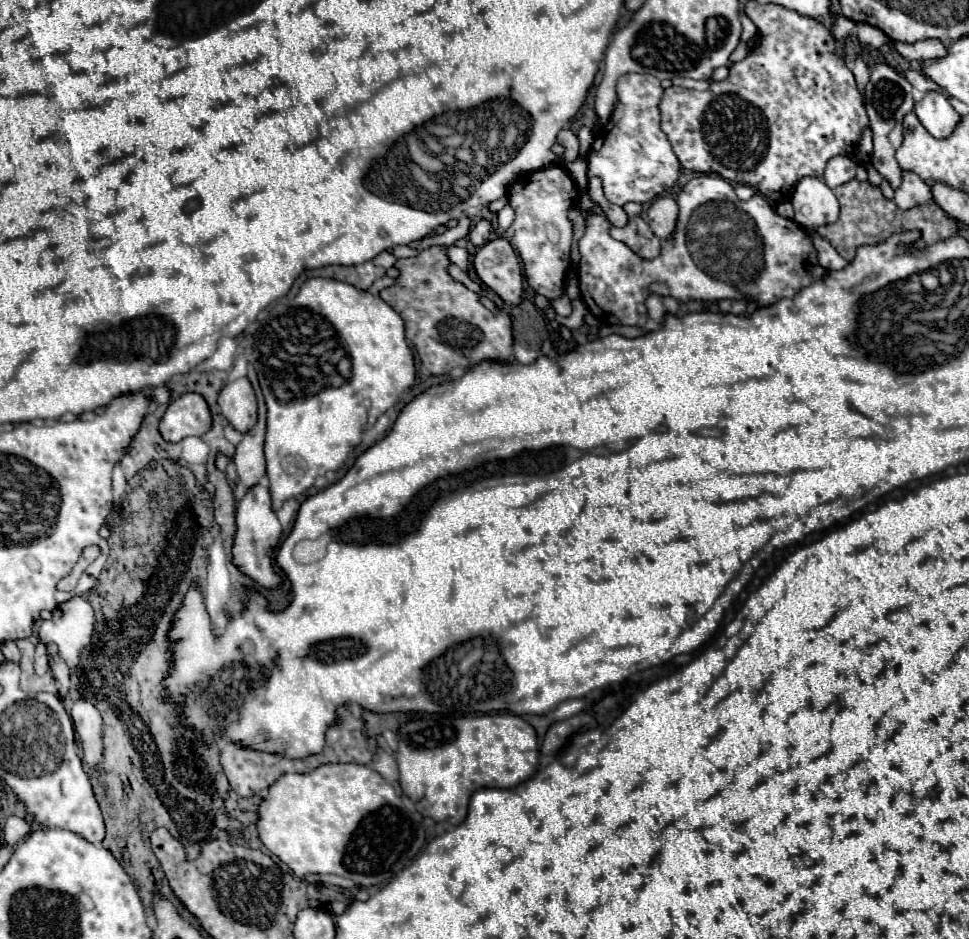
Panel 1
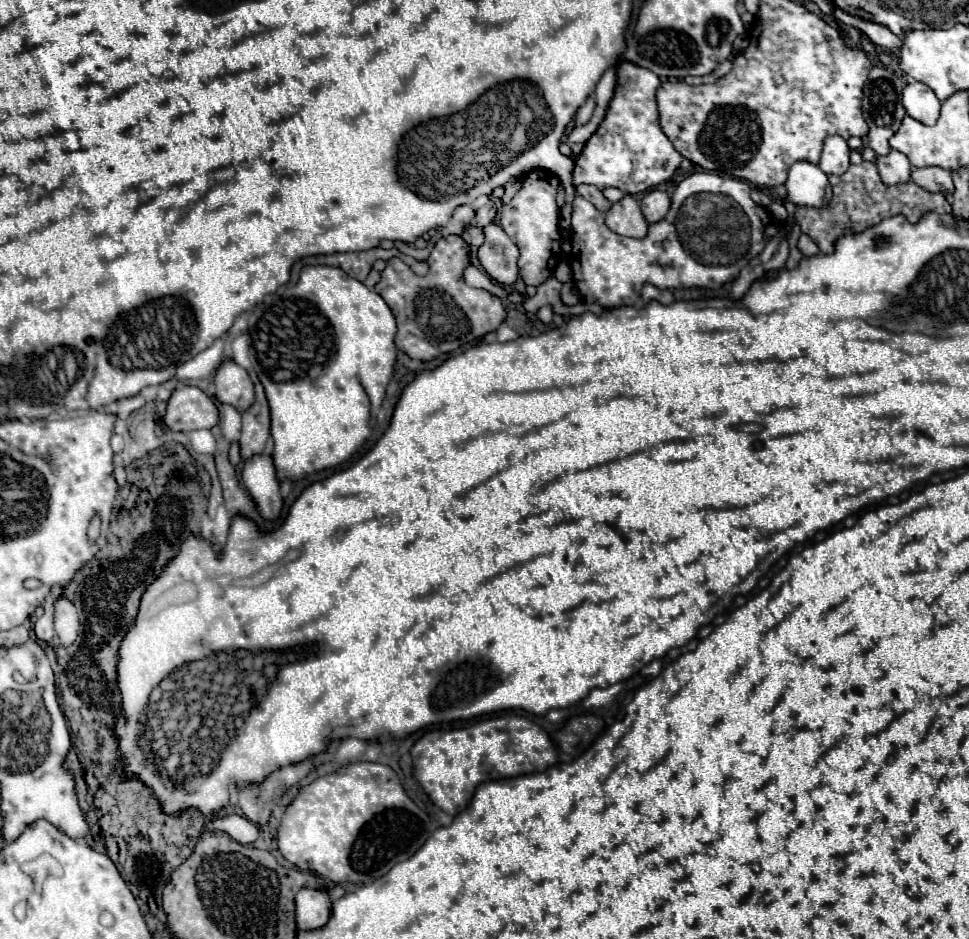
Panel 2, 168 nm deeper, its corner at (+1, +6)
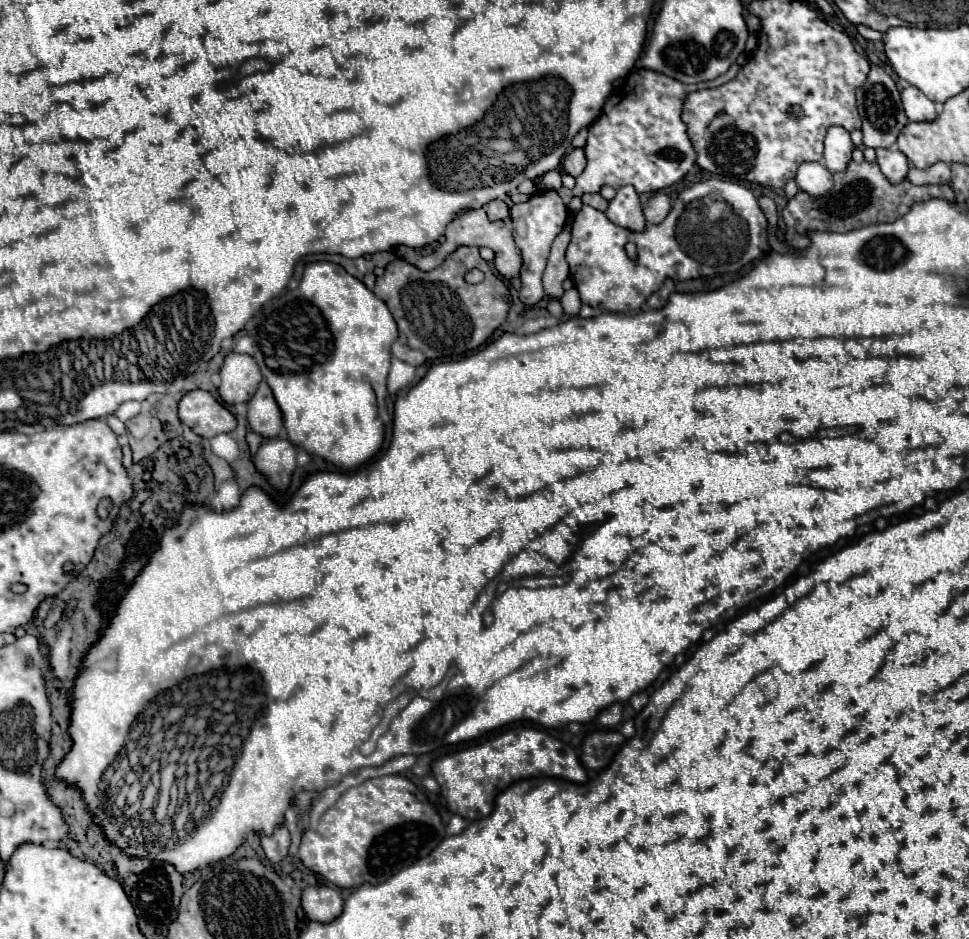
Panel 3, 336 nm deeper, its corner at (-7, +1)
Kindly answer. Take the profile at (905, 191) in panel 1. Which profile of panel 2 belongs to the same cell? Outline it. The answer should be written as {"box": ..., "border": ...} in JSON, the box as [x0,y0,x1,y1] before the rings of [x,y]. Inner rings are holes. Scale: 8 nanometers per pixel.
{"box":[878,149,912,185],"border":[[[894,149],[888,155],[878,157],[878,171],[886,185],[902,185],[912,177],[912,165],[908,157]]]}

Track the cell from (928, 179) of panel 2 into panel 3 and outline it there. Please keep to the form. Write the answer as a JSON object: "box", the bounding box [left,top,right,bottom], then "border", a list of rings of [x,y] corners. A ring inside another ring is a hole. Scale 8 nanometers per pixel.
{"box":[906,162,950,184],"border":[[[936,162],[930,168],[910,168],[906,178],[912,184],[948,184],[950,182],[950,166],[946,162]]]}

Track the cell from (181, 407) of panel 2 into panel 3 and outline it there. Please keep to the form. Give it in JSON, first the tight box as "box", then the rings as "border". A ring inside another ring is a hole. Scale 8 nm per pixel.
{"box":[178,390,236,438],"border":[[[192,390],[178,406],[180,420],[188,424],[198,436],[212,438],[222,432],[232,432],[236,428],[236,418],[226,410],[210,392]]]}

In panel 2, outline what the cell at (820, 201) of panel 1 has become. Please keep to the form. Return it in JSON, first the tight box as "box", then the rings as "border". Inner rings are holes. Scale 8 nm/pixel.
{"box":[786,161,832,207],"border":[[[798,161],[790,167],[786,191],[786,199],[798,207],[824,207],[832,195],[828,175],[808,161]]]}

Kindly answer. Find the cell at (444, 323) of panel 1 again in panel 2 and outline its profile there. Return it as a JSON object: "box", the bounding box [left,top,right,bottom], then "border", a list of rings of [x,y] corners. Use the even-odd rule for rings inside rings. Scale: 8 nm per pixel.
{"box":[374,235,506,361],"border":[[[460,235],[440,237],[436,241],[428,257],[430,271],[426,277],[414,275],[398,257],[388,259],[386,263],[382,281],[374,287],[374,291],[388,303],[398,321],[396,347],[412,359],[430,361],[442,355],[442,351],[450,353],[466,347],[486,333],[496,331],[506,319],[506,309],[496,295],[484,289],[472,289],[464,283],[460,267],[468,265],[468,245]]]}

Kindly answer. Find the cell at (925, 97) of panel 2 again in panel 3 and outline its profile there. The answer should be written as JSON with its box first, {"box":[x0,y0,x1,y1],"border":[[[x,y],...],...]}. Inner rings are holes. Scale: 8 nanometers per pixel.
{"box":[900,86,936,122],"border":[[[910,86],[910,88],[902,90],[900,100],[902,100],[902,106],[904,106],[908,120],[926,122],[926,120],[936,118],[936,104],[932,100],[928,100],[918,88]]]}

